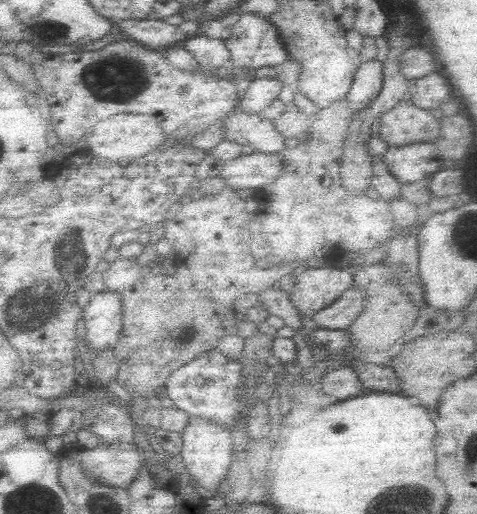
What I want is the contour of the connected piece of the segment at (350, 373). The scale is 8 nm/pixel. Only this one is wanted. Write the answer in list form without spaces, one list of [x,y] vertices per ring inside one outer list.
[[[329,364],[329,370],[320,378],[322,390],[337,401],[354,398],[364,394],[362,381],[356,374],[356,369],[348,364]]]

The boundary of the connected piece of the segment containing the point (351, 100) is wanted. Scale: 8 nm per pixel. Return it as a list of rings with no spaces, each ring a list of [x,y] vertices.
[[[382,59],[363,62],[356,70],[350,92],[346,97],[349,110],[358,112],[365,109],[369,102],[378,96],[383,86]]]

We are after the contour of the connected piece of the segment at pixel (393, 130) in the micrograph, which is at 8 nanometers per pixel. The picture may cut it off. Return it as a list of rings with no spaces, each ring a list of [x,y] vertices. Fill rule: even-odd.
[[[405,99],[379,118],[376,133],[389,147],[435,143],[440,122],[437,115]]]

